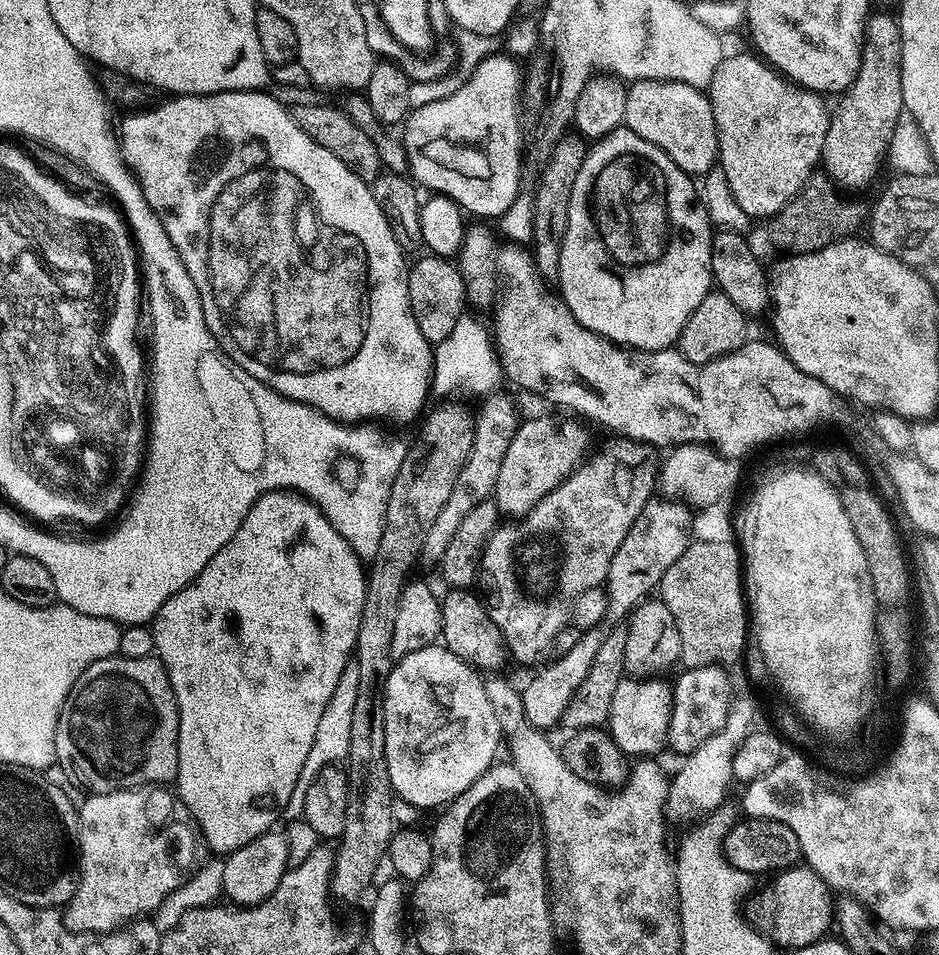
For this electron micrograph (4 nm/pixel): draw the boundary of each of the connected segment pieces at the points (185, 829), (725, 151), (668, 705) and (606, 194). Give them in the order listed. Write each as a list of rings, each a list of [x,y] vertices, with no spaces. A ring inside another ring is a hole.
[[[164,786],[85,795],[84,804],[78,808],[78,839],[80,881],[62,912],[64,924],[72,932],[114,932],[155,913],[163,900],[192,876],[200,844],[202,848],[202,836],[190,810],[175,791]]]
[[[725,55],[718,70],[714,70],[714,78],[710,78],[706,95],[714,114],[720,151],[718,166],[726,174],[726,182],[730,182],[734,202],[738,202],[738,206],[742,206],[750,218],[771,218],[799,194],[817,171],[822,160],[830,112],[827,107],[824,109],[824,104],[820,101],[823,99],[817,93],[793,84],[759,55],[751,55]]]
[[[664,678],[655,680],[621,680],[618,690],[614,690],[613,701],[610,702],[607,731],[612,740],[628,758],[652,758],[656,751],[666,744],[668,734],[668,718],[672,712],[673,685]]]
[[[615,128],[587,149],[582,166],[578,170],[578,178],[574,178],[574,191],[570,193],[570,218],[566,218],[566,234],[562,238],[562,250],[558,258],[558,296],[579,324],[604,336],[613,344],[638,352],[657,352],[673,347],[679,341],[682,326],[686,326],[690,314],[694,314],[694,310],[698,308],[698,302],[702,302],[702,298],[706,298],[714,288],[710,266],[710,242],[714,225],[708,219],[703,203],[698,199],[697,185],[695,188],[692,184],[695,184],[693,177],[683,172],[662,149],[646,142],[646,138],[638,138],[638,134],[634,134],[629,128]]]

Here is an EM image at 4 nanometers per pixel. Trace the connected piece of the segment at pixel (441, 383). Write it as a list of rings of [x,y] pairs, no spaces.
[[[469,314],[460,317],[448,338],[434,348],[434,384],[440,388],[468,388],[472,396],[487,397],[495,393],[502,381],[501,357],[493,333]]]

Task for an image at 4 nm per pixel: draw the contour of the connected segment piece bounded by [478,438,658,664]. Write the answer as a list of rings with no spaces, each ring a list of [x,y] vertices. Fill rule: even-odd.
[[[627,438],[619,439],[616,443],[618,444],[612,445],[604,454],[596,457],[593,455],[591,459],[581,464],[571,476],[567,476],[553,492],[546,494],[546,498],[542,498],[542,502],[535,504],[526,515],[497,524],[496,529],[492,531],[484,543],[478,567],[478,584],[479,587],[484,587],[484,592],[482,591],[484,608],[504,639],[503,646],[507,655],[511,659],[513,656],[520,664],[534,663],[559,638],[560,631],[564,627],[566,629],[569,627],[576,599],[582,594],[586,594],[586,590],[599,588],[607,581],[610,558],[614,558],[614,554],[618,554],[618,546],[622,546],[622,538],[626,538],[626,534],[630,534],[630,526],[634,526],[634,522],[640,517],[644,507],[653,499],[652,490],[654,492],[658,486],[657,449],[653,448],[651,444],[641,444],[639,440]]]

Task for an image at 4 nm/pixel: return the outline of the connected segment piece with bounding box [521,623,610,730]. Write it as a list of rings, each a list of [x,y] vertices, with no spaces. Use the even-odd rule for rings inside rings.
[[[607,623],[600,624],[597,628],[585,628],[579,633],[580,636],[573,642],[572,648],[568,648],[553,664],[548,664],[528,685],[522,688],[522,706],[524,707],[524,719],[531,727],[537,730],[549,730],[557,723],[563,721],[564,711],[571,698],[574,697],[578,686],[581,686],[586,674],[590,672],[590,666],[594,658],[605,651],[608,633]]]

